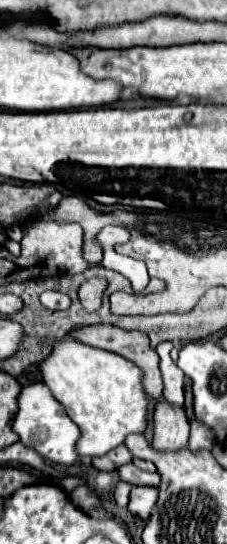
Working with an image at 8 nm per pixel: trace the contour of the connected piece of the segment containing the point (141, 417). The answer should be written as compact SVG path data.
M65 336L53 342L49 356L37 364L37 370L45 386L81 430L77 440L79 456L103 456L123 444L127 434L145 432L147 398L141 384L141 370L119 354Z

